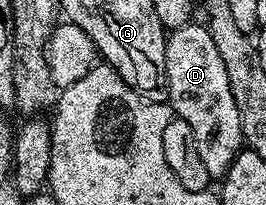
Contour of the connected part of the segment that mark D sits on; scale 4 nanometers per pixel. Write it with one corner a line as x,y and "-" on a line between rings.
191,21
183,27
175,27
166,37
166,94
173,114
177,118
188,121
192,133
196,136
196,149
200,158
208,168
212,177
229,176
230,166
236,157
244,150
242,137
242,118
236,105
236,97
232,97
230,75
224,70
224,61
216,44
212,42
212,33
198,21

